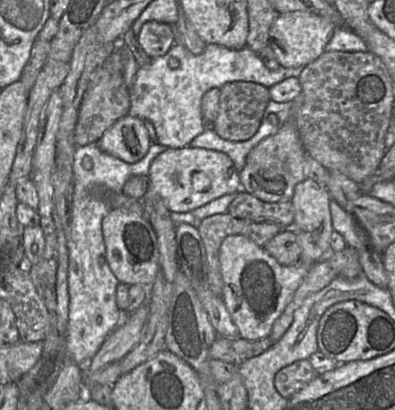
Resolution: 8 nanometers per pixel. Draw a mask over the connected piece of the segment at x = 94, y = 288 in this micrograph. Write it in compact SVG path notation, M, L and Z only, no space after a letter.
M90 143L84 146L77 146L75 153L74 153L74 160L73 160L73 194L72 194L72 201L71 201L71 212L70 212L70 219L69 225L67 227L67 235L66 235L66 242L68 248L68 293L69 293L69 313L68 313L68 325L67 325L67 332L66 332L66 351L67 351L67 358L69 361L75 362L79 365L85 365L88 361L90 361L94 355L98 352L101 345L104 343L106 338L109 334L120 324L123 319L123 312L119 310L116 304L116 287L120 283L116 276L111 271L107 259L106 259L106 246L103 239L102 233L102 220L112 208L103 198L99 197L95 193L95 189L98 187L103 187L113 192L123 192L123 186L125 182L134 175L144 175L148 176L149 169L146 166L140 165L140 163L128 163L123 161L122 159L110 155L106 152L103 152L97 143Z

